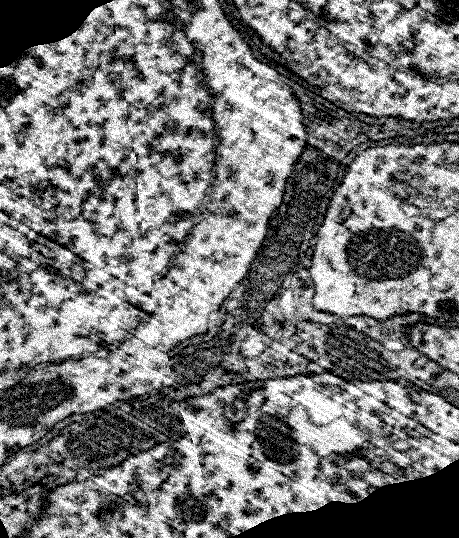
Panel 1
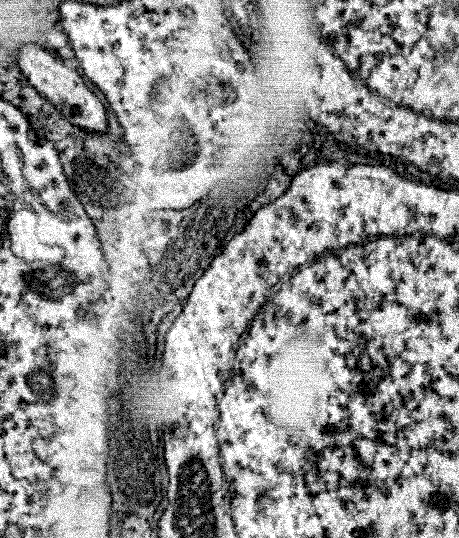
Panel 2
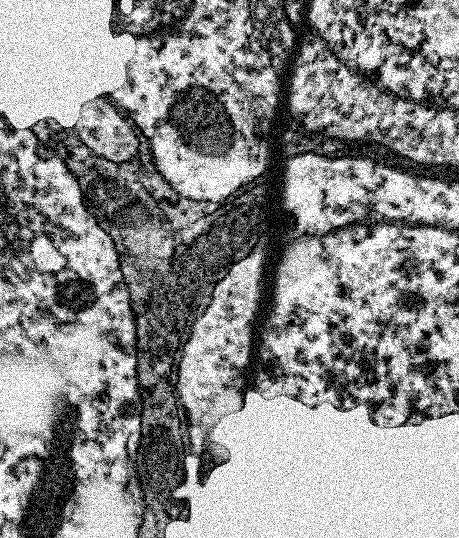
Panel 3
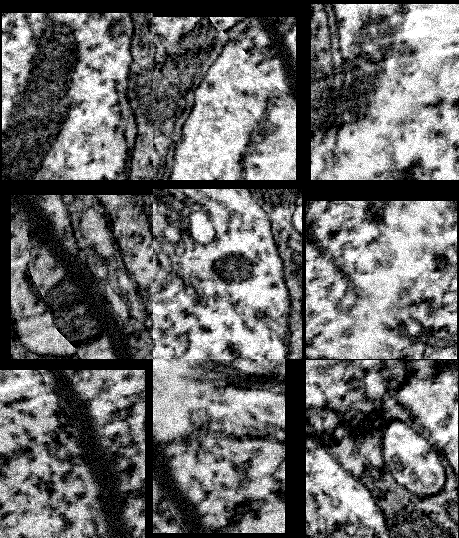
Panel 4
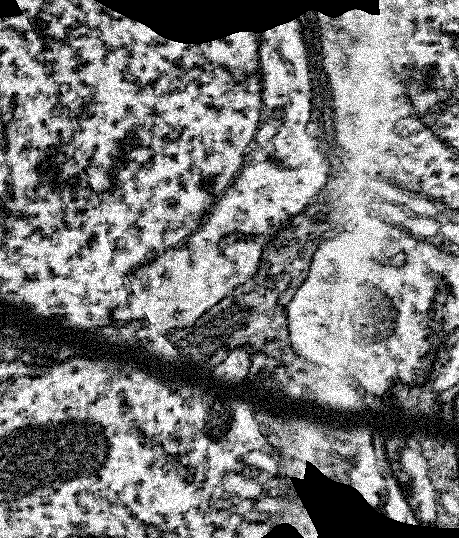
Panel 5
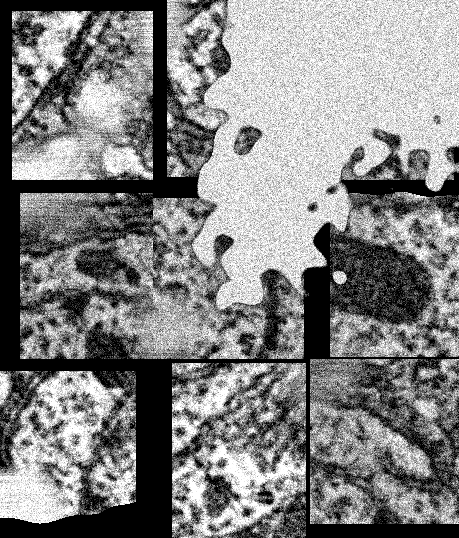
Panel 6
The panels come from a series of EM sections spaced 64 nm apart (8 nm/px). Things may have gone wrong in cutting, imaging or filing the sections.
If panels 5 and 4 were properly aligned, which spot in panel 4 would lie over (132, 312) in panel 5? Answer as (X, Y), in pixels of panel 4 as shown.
(257, 166)

